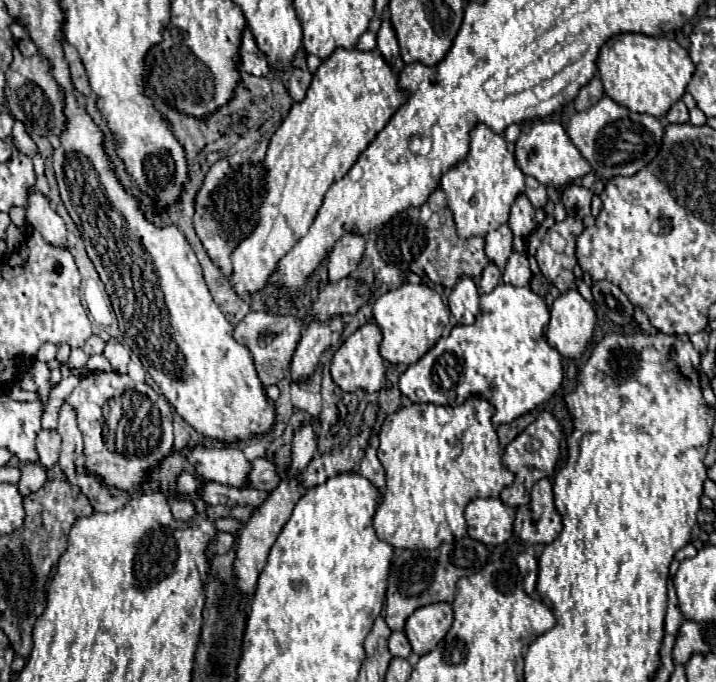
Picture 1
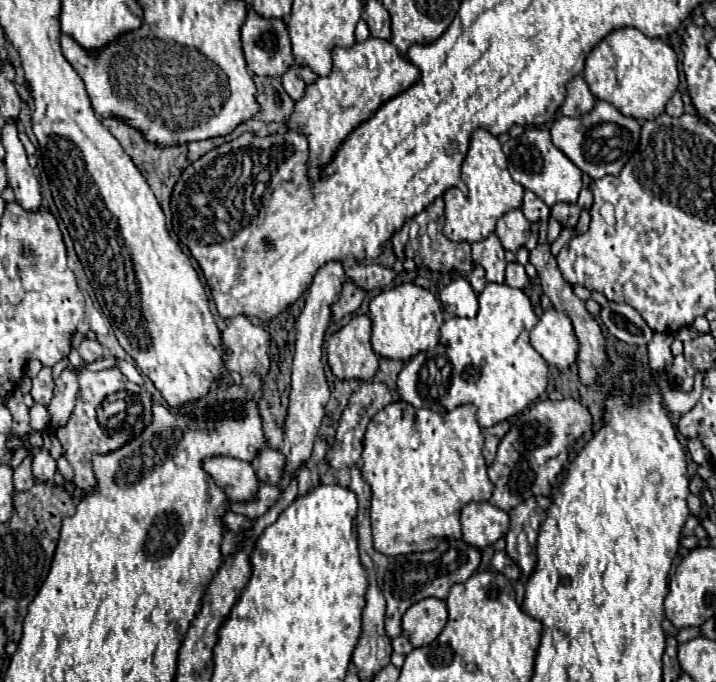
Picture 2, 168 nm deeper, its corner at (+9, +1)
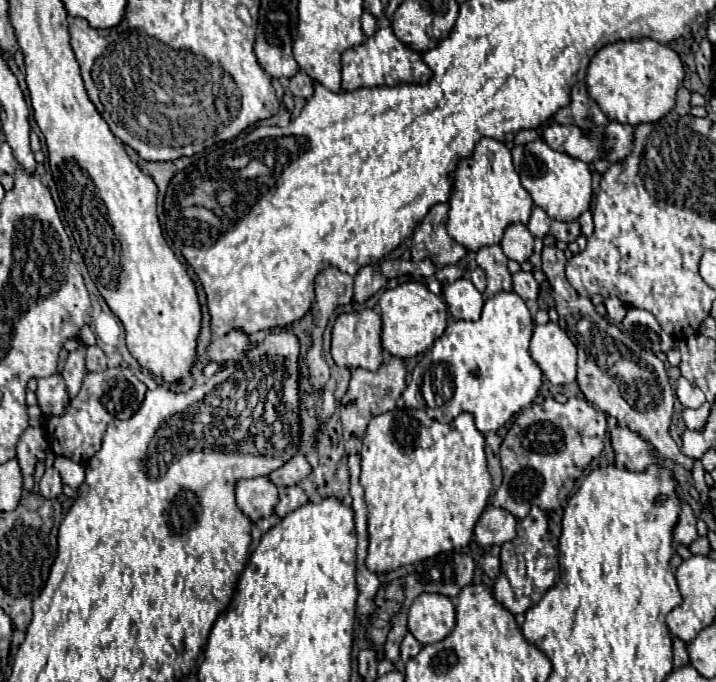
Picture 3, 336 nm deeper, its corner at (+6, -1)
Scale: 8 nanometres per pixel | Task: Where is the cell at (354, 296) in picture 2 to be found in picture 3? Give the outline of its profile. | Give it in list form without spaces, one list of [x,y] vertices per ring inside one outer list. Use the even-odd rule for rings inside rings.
[[[365,266],[355,274],[355,300],[357,304],[363,304],[369,300],[375,292],[379,292],[387,280],[381,276],[377,266]]]

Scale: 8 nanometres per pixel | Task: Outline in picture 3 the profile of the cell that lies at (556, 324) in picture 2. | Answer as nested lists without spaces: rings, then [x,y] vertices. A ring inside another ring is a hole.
[[[557,322],[535,326],[531,356],[551,384],[569,384],[575,380],[577,348]]]

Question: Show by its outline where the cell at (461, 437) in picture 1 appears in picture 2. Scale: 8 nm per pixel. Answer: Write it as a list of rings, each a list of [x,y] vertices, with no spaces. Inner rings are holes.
[[[392,402],[380,410],[364,434],[362,478],[372,488],[374,548],[386,556],[428,552],[440,540],[460,540],[460,510],[468,502],[490,500],[494,486],[488,480],[482,456],[484,436],[472,404],[438,414]]]

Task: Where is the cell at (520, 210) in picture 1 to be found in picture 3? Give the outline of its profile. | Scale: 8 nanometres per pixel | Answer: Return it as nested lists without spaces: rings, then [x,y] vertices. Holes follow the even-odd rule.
[[[515,222],[507,226],[501,240],[501,248],[509,260],[515,260],[521,264],[533,254],[533,234],[525,224]]]

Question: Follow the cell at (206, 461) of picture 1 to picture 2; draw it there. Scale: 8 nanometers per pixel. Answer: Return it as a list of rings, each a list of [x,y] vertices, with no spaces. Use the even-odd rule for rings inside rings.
[[[218,456],[208,458],[204,462],[204,468],[208,470],[208,474],[212,474],[214,482],[228,494],[232,502],[248,502],[256,496],[260,482],[252,464],[228,456]]]

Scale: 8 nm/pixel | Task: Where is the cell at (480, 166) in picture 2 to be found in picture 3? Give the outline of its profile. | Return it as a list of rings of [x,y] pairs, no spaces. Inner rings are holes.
[[[481,138],[475,146],[471,158],[463,160],[453,174],[455,186],[449,200],[449,236],[471,252],[483,246],[499,244],[503,232],[513,222],[527,224],[533,208],[529,192],[521,186],[517,172],[513,170],[511,150],[493,138]]]

